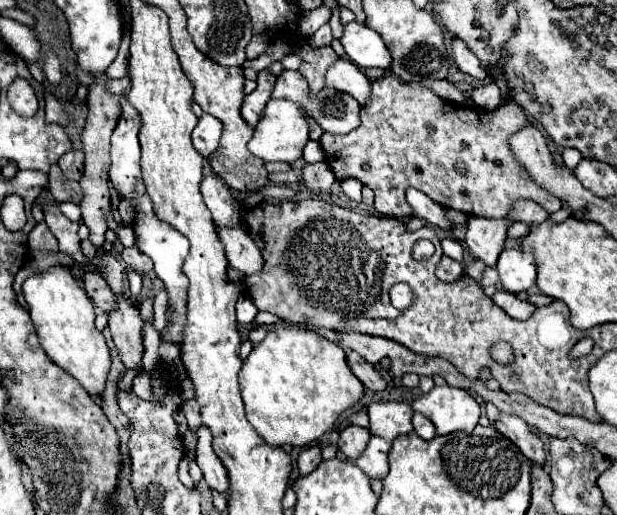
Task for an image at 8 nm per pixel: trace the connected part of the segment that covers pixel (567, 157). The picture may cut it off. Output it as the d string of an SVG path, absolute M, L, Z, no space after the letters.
M565 149L563 151L563 163L567 169L573 171L579 165L579 161L581 161L581 153L577 149Z

